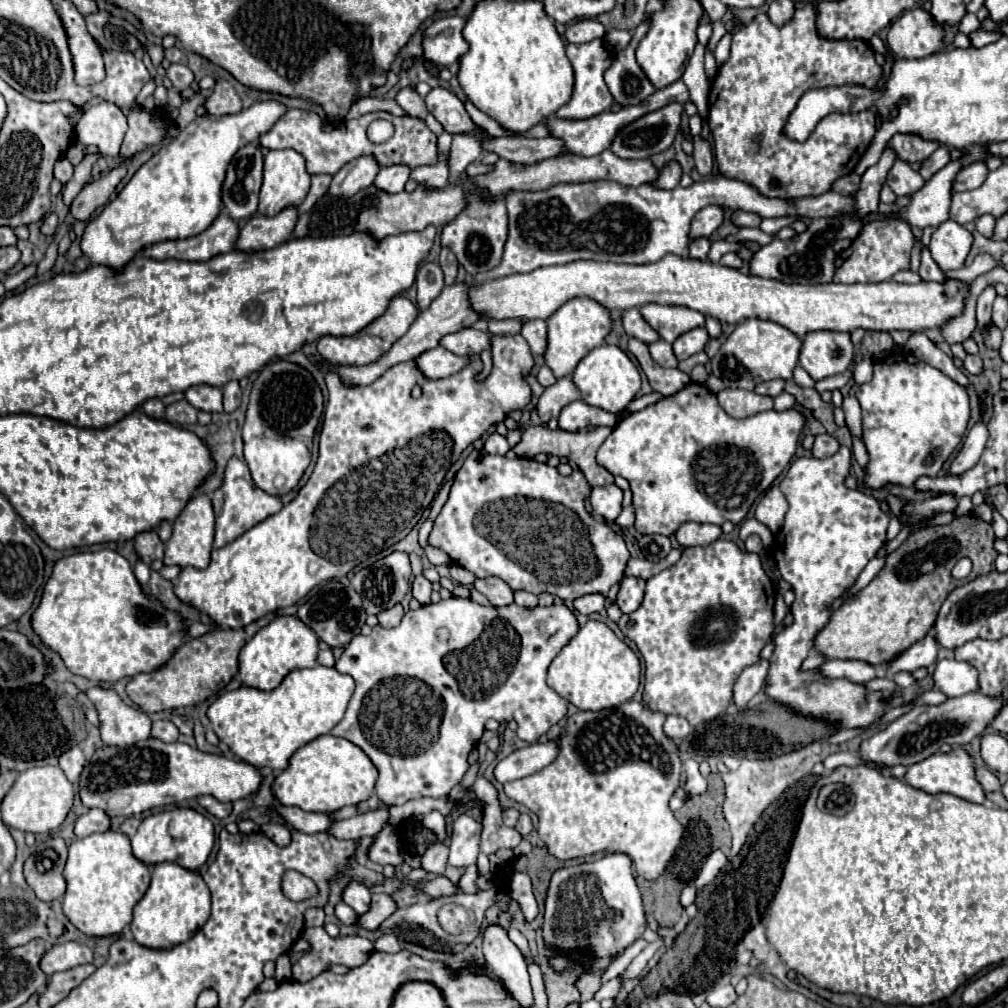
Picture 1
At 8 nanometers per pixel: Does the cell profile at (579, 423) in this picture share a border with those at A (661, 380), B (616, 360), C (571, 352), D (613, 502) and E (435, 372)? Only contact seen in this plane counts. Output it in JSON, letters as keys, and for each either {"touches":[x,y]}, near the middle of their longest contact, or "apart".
{"A":"apart","B":{"touches":[599,407]},"C":"apart","D":"apart","E":"apart"}

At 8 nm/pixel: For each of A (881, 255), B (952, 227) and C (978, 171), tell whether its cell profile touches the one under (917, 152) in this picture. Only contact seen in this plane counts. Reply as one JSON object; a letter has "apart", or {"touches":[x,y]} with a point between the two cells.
{"A":"apart","B":"apart","C":"apart"}

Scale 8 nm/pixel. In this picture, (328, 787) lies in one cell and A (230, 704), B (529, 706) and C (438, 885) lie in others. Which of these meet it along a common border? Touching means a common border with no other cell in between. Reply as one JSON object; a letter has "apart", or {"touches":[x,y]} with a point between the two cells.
{"A":{"touches":[301,747]},"B":{"touches":[364,753]},"C":"apart"}

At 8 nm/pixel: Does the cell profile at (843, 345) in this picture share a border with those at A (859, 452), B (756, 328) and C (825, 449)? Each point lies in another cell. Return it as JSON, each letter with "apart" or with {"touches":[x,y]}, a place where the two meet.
{"A":"apart","B":{"touches":[800,351]},"C":"apart"}

